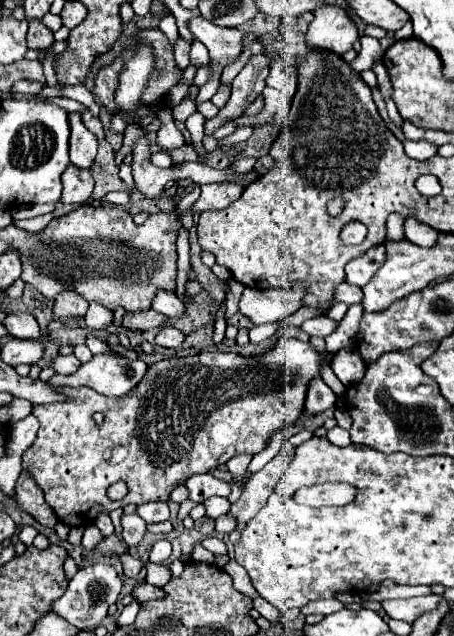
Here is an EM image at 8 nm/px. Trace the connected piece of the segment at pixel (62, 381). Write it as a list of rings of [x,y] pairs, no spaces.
[[[94,355],[72,375],[54,375],[54,385],[90,387],[106,397],[122,397],[130,393],[146,373],[146,365],[140,359],[126,359],[118,355]]]

